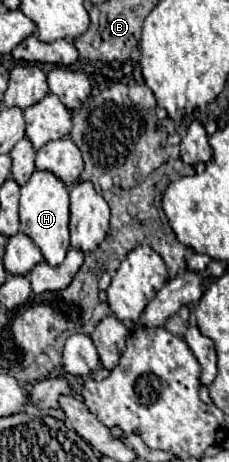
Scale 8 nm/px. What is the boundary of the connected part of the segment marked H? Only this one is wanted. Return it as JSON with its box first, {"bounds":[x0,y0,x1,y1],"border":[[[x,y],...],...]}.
{"bounds":[20,172,70,266],"border":[[[34,172],[30,182],[20,190],[20,230],[40,248],[44,262],[48,262],[50,266],[60,266],[70,248],[68,206],[70,202],[64,182],[50,172]]]}

